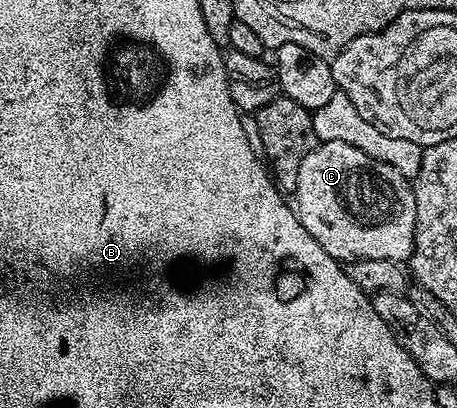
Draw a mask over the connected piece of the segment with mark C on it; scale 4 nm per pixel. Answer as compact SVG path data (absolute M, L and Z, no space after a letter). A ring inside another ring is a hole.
M320 142L301 160L293 206L305 232L340 263L389 260L403 264L415 247L417 200L412 179L401 176L393 164L365 156L353 144Z

